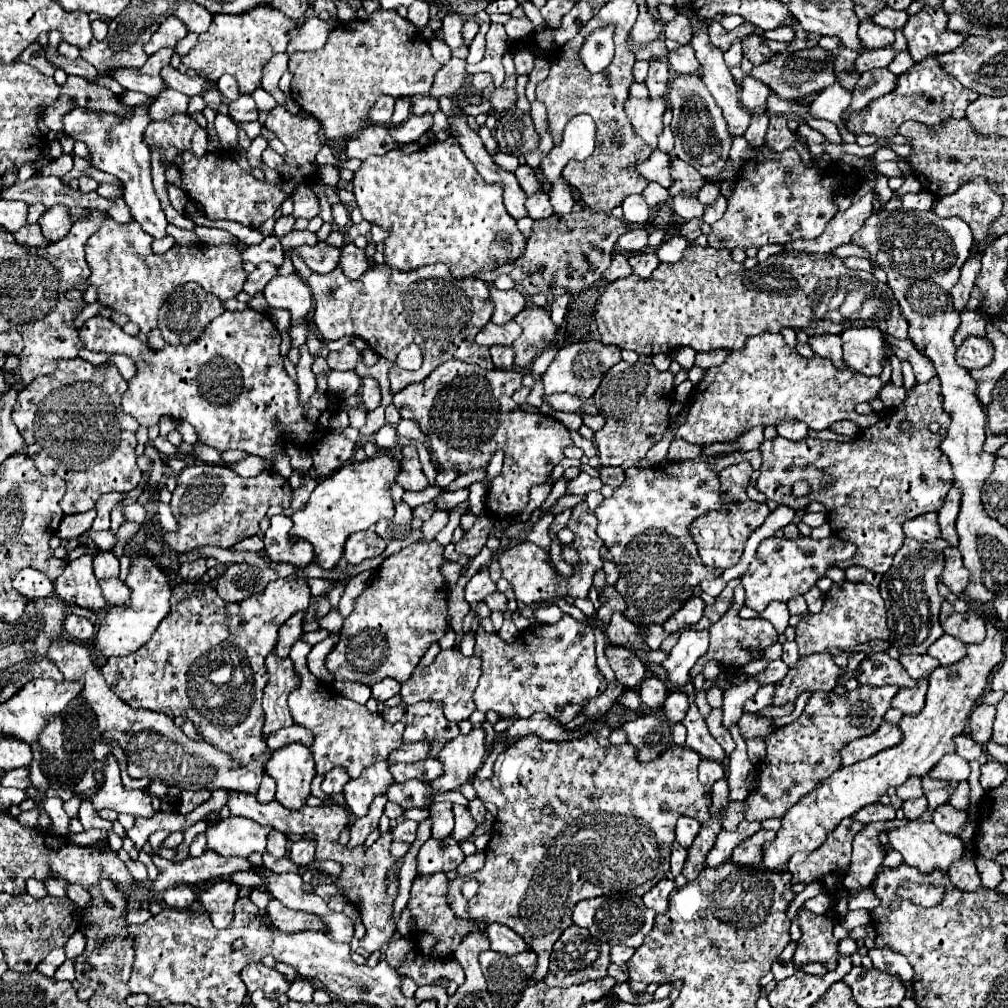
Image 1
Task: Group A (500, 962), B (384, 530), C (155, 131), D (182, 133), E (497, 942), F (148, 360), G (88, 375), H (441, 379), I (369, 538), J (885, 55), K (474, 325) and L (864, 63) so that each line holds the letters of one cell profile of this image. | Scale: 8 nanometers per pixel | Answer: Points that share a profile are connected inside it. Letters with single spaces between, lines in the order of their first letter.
A
B
C D
E
F
G
H
I
J L
K

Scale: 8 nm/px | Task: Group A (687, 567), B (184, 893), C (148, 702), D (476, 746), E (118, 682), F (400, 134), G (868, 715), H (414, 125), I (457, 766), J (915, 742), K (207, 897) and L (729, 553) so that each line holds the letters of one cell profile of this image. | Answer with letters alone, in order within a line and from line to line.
A
B
C E
D I
F H
G
J
K
L

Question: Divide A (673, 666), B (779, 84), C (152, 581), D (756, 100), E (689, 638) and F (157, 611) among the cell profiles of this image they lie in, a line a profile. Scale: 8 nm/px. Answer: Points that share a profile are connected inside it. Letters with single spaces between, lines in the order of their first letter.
A E
B
C F
D

